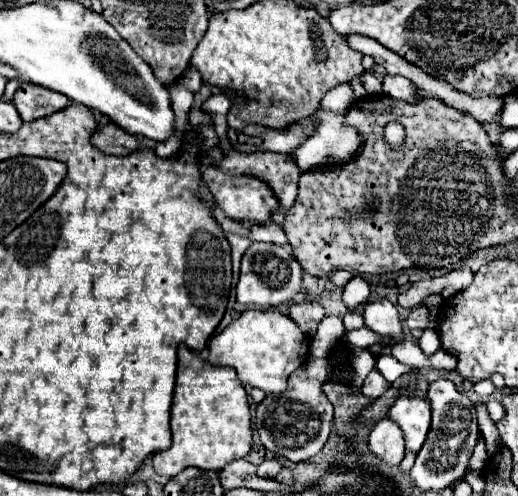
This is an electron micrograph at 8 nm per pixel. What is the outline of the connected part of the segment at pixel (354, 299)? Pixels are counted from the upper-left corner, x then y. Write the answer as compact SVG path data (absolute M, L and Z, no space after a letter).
M354 276L354 278L344 286L344 296L342 296L342 300L344 300L344 304L348 306L348 310L352 310L352 308L364 304L368 296L370 296L370 284L368 284L364 278Z

